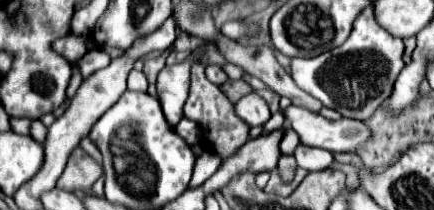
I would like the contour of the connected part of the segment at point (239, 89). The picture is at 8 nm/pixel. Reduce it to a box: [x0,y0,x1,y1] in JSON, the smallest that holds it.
[221,79,253,103]

